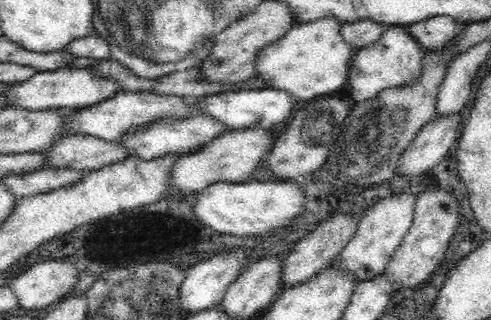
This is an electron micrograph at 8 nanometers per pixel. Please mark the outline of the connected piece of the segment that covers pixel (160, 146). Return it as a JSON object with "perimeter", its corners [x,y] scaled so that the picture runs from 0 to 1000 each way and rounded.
{"perimeter":[[[397,353],[383,369],[322,369],[310,375],[297,397],[287,397],[273,413],[257,413],[236,444],[257,472],[261,491],[273,488],[289,500],[326,494],[334,481],[383,484],[399,475],[420,450],[436,441],[442,428],[460,419],[464,403],[454,397],[448,378],[440,378],[420,356]]]}

